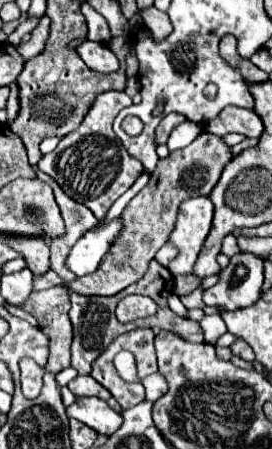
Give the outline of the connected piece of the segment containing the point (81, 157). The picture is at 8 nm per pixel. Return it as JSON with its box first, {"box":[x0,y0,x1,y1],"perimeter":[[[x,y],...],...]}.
{"box":[37,91,143,220],"perimeter":[[[107,91],[97,96],[97,102],[91,106],[81,126],[65,136],[57,148],[51,154],[45,154],[37,164],[39,170],[55,178],[67,196],[85,204],[97,220],[103,220],[111,204],[129,190],[143,172],[143,164],[123,150],[121,140],[113,132],[113,118],[131,104],[133,100],[124,91]]]}

